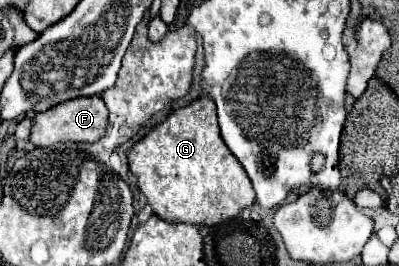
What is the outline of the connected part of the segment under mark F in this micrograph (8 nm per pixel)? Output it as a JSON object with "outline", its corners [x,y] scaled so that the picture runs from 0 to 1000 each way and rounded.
{"outline":[[[251,361],[185,368],[175,383],[155,383],[105,429],[80,436],[75,534],[90,556],[115,556],[115,549],[130,549],[145,534],[170,534],[170,526],[175,534],[241,534],[266,496],[266,444],[271,444],[271,414]]]}

